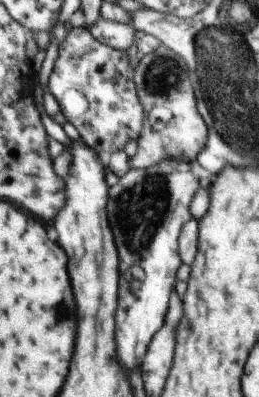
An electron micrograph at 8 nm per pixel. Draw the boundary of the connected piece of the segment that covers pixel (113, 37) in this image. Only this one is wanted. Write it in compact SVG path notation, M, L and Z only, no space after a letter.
M102 16L90 31L102 43L119 50L129 50L135 42L135 32L137 32L131 23L113 22Z

